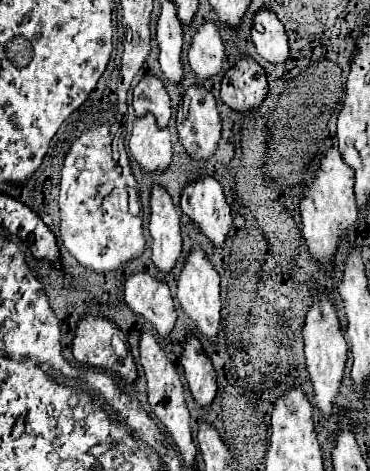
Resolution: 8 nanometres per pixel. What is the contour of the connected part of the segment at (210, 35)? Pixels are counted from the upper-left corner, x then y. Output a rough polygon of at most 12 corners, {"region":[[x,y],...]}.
{"region":[[213,21],[193,35],[189,65],[201,77],[221,71],[223,41]]}

